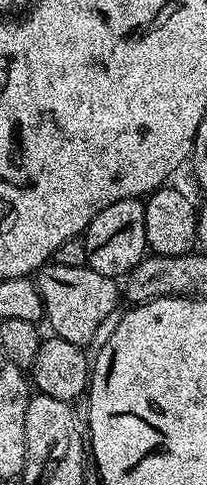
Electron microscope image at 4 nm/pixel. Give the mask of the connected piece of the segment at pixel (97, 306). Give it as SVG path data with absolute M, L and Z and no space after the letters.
M54 261L48 262L38 272L37 286L43 302L45 323L55 330L52 331L54 338L64 339L84 349L90 348L99 326L111 314L116 314L115 306L121 303L120 284L112 276L97 273L89 266L70 267Z

